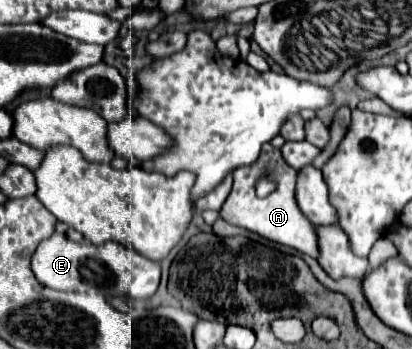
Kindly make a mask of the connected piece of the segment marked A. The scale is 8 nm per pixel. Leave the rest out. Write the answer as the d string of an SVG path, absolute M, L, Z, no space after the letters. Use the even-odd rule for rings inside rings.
M264 143L260 157L256 159L256 163L248 165L248 167L238 167L234 171L234 187L226 199L226 203L220 209L220 215L224 221L228 221L230 225L238 225L244 227L252 233L258 233L260 237L292 247L300 253L306 253L314 259L318 259L320 255L320 245L318 245L318 229L316 225L300 211L298 203L296 203L296 179L298 179L298 171L294 171L290 165L286 165L286 161L280 153L278 147ZM262 169L267 171L267 174L276 181L276 189L260 199L254 193L254 185L256 179L262 175Z

